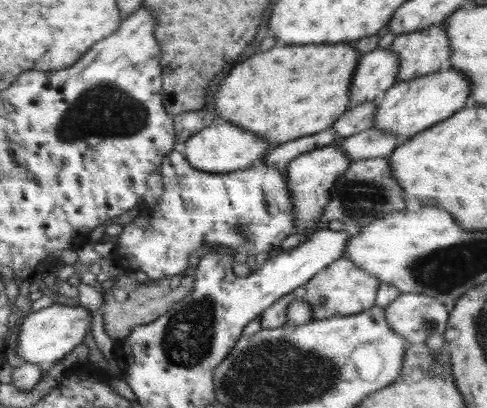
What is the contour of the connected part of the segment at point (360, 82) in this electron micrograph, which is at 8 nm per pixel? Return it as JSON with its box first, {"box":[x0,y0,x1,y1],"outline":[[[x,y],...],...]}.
{"box":[349,48,399,107],"outline":[[[376,48],[360,57],[349,89],[349,105],[354,107],[385,92],[396,84],[399,59],[389,48]]]}

